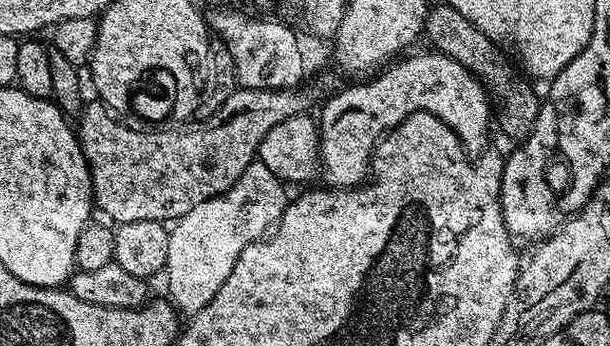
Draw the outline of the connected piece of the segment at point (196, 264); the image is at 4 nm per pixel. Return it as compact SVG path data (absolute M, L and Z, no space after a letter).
M254 161L243 169L243 177L231 189L203 201L203 205L195 205L191 213L172 224L164 274L169 275L168 298L182 316L191 317L203 309L219 293L223 281L231 277L239 253L249 243L258 242L281 218L287 202L285 190L286 184L279 176L271 173L267 165Z

